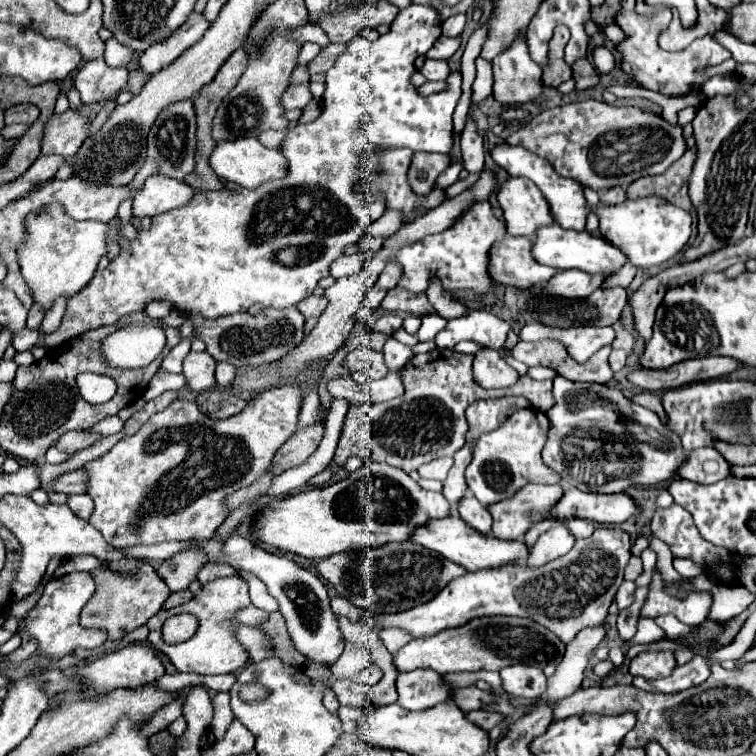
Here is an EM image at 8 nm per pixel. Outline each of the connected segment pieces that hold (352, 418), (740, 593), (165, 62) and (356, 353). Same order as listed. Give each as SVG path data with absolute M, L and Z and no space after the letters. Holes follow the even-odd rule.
M433 350L413 356L413 360L401 370L405 394L399 400L389 400L381 404L351 404L343 422L333 464L343 466L347 458L359 456L363 462L387 462L405 472L411 472L417 470L421 464L427 464L441 456L453 456L459 448L463 448L469 428L465 420L465 408L481 398L505 396L505 388L479 388L473 378L473 368L471 364L465 364L469 362L465 358L467 356L457 352L449 354L449 350ZM421 402L427 404L427 414L421 416L419 422L415 422L415 414L425 410Z
M713 586L713 606L709 612L709 620L729 620L735 618L737 614L741 614L753 600L755 594L751 594L745 586Z
M193 12L185 24L181 24L167 40L161 40L159 44L153 44L143 52L139 58L139 66L145 74L155 74L161 68L169 66L173 60L177 60L189 46L193 46L209 28L209 22L205 16Z
M367 346L349 352L345 358L345 366L349 368L349 372L357 372L357 370L365 372L373 380L383 378L387 374L387 366L383 362L383 352L377 352Z

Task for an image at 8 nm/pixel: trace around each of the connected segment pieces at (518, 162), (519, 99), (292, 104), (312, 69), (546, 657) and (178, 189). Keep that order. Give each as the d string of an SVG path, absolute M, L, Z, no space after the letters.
M499 144L495 146L493 150L489 150L491 158L501 166L505 168L511 176L525 176L529 180L533 180L539 190L543 192L543 196L547 198L549 206L551 206L551 214L555 216L557 224L563 226L563 228L571 228L571 230L585 230L585 218L589 214L587 210L587 202L585 202L585 196L583 196L583 186L575 180L569 180L569 178L563 178L559 176L551 164L547 164L547 160L543 160L541 156L535 156L531 152L527 152L525 148L515 148L515 146L507 146L507 144Z
M525 30L493 62L493 96L501 104L523 104L541 94L541 68L529 58Z
M289 86L283 96L281 96L281 104L285 110L293 110L293 108L305 108L311 100L311 92L309 86Z
M329 44L325 48L321 48L321 52L307 64L309 74L317 74L317 72L327 72L327 68L331 68L337 60L337 56L345 50L343 44Z
M491 616L475 618L459 628L443 630L437 636L411 640L395 656L393 664L399 672L409 672L417 668L431 668L439 674L447 672L477 672L477 670L501 670L511 664L535 664L545 668L549 662L561 660L565 652L565 642L561 642L551 630L529 618L515 616Z
M163 174L149 176L143 188L133 198L133 214L137 218L143 218L143 216L153 218L157 214L189 204L193 194L195 190L185 182L167 178Z

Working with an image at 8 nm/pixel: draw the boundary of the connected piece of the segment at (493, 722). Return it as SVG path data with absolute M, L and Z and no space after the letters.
M473 710L473 712L467 712L467 718L471 722L475 722L477 726L485 728L485 730L491 730L491 728L495 728L497 724L501 724L505 720L503 714L489 712L489 710Z

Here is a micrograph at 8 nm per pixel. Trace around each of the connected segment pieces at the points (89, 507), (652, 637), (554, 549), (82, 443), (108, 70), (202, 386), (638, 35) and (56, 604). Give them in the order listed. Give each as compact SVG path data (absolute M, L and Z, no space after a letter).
M71 494L67 498L67 506L77 514L81 516L83 520L89 520L91 512L93 512L93 500L89 494Z
M641 616L639 624L637 624L637 634L627 642L627 647L636 644L649 644L649 642L655 642L661 638L663 638L663 630L655 624L655 620Z
M555 524L551 530L539 536L539 540L533 544L531 554L527 558L527 566L541 566L549 560L555 560L563 554L567 554L573 548L575 538L567 530L565 524Z
M83 430L83 432L67 432L67 434L63 434L59 440L57 440L57 448L59 450L63 450L63 452L67 452L67 454L75 454L77 450L83 450L83 448L87 448L87 446L91 446L95 440L99 440L101 436L99 434L93 434L93 432L87 432L87 430Z
M103 58L89 60L75 76L75 88L81 92L81 102L99 102L115 98L127 84L127 68L111 68Z
M189 352L183 362L183 374L187 386L195 392L203 392L215 386L215 360L207 352Z
M619 10L617 12L615 24L619 24L625 34L629 34L625 42L617 44L617 50L623 56L623 70L633 80L637 80L643 88L661 92L665 96L687 94L689 90L699 92L701 86L707 82L707 78L699 76L695 70L701 68L701 66L721 64L723 60L731 58L731 54L729 54L729 50L725 50L723 46L713 42L711 36L697 38L697 40L691 42L691 46L687 46L685 50L679 50L679 52L665 52L665 50L661 50L659 44L657 44L657 38L659 38L659 32L669 24L669 20L671 20L671 12L669 10L657 12L653 16L639 16L635 10Z
M71 572L61 578L51 578L45 584L43 596L31 608L23 620L23 630L31 634L37 640L37 654L39 656L51 656L51 660L61 660L67 654L73 654L77 648L99 648L107 642L107 632L101 628L83 628L79 624L81 608L89 602L89 598L95 594L95 582L89 572Z

